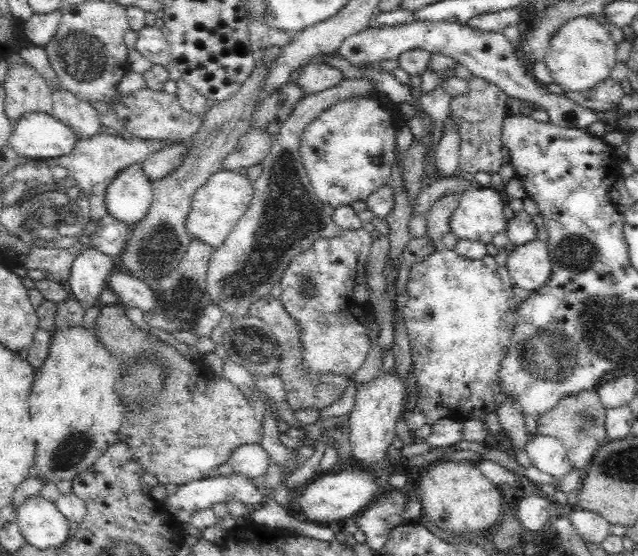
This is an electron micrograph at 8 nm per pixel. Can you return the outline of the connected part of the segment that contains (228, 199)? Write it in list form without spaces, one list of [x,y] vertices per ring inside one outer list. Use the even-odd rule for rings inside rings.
[[[221,169],[217,174],[212,174],[209,180],[193,196],[189,216],[186,218],[186,229],[192,237],[198,238],[206,245],[218,247],[225,242],[227,235],[247,208],[253,198],[253,181],[246,175],[237,171]]]

